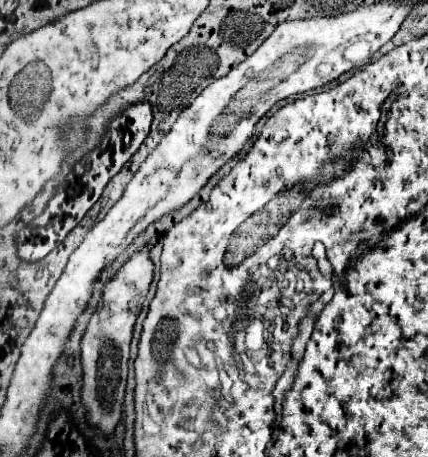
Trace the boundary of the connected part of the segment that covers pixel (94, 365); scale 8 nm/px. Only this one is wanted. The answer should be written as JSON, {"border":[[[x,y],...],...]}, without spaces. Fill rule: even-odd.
{"border":[[[141,249],[133,253],[109,281],[105,281],[103,295],[81,339],[81,365],[83,365],[81,397],[87,409],[89,423],[99,427],[103,433],[113,433],[115,425],[121,419],[121,401],[125,397],[125,383],[127,383],[129,343],[135,319],[141,311],[151,279],[153,279],[153,261],[149,257],[149,249]]]}

